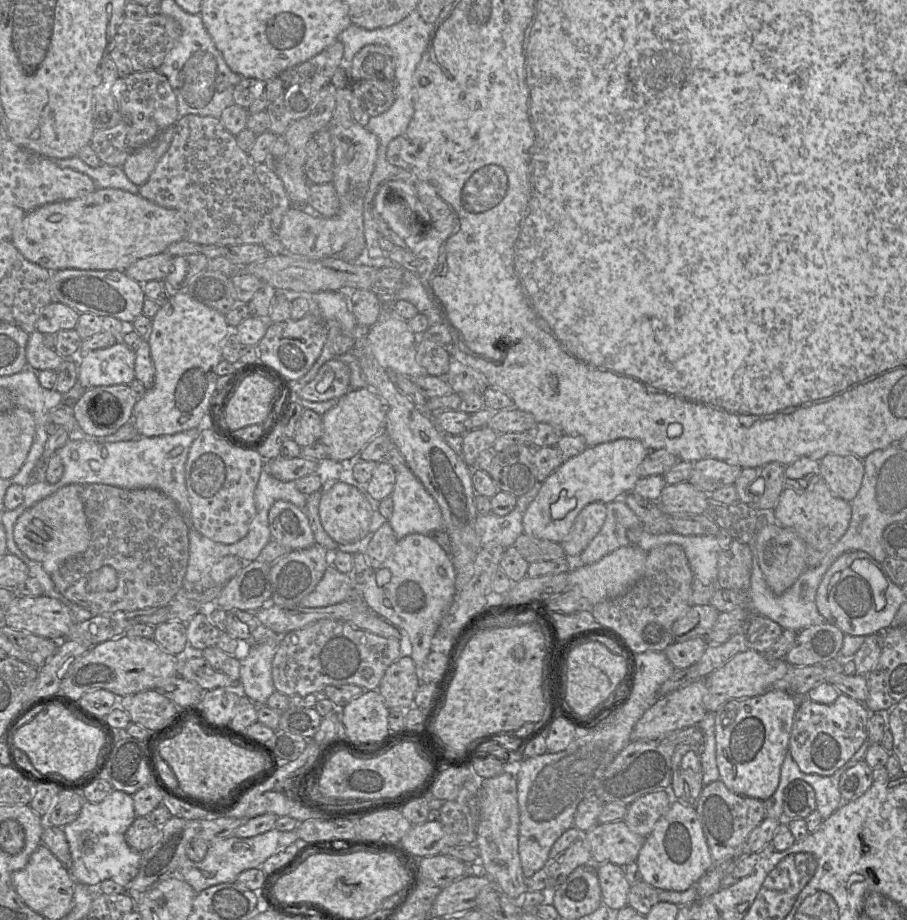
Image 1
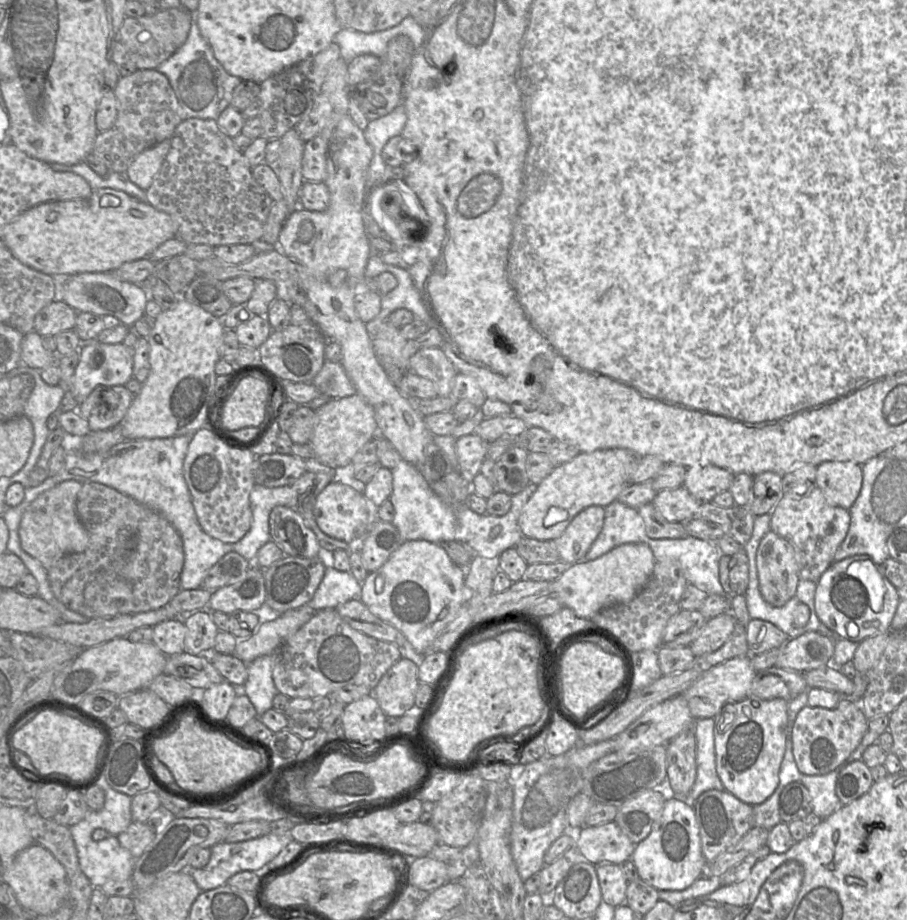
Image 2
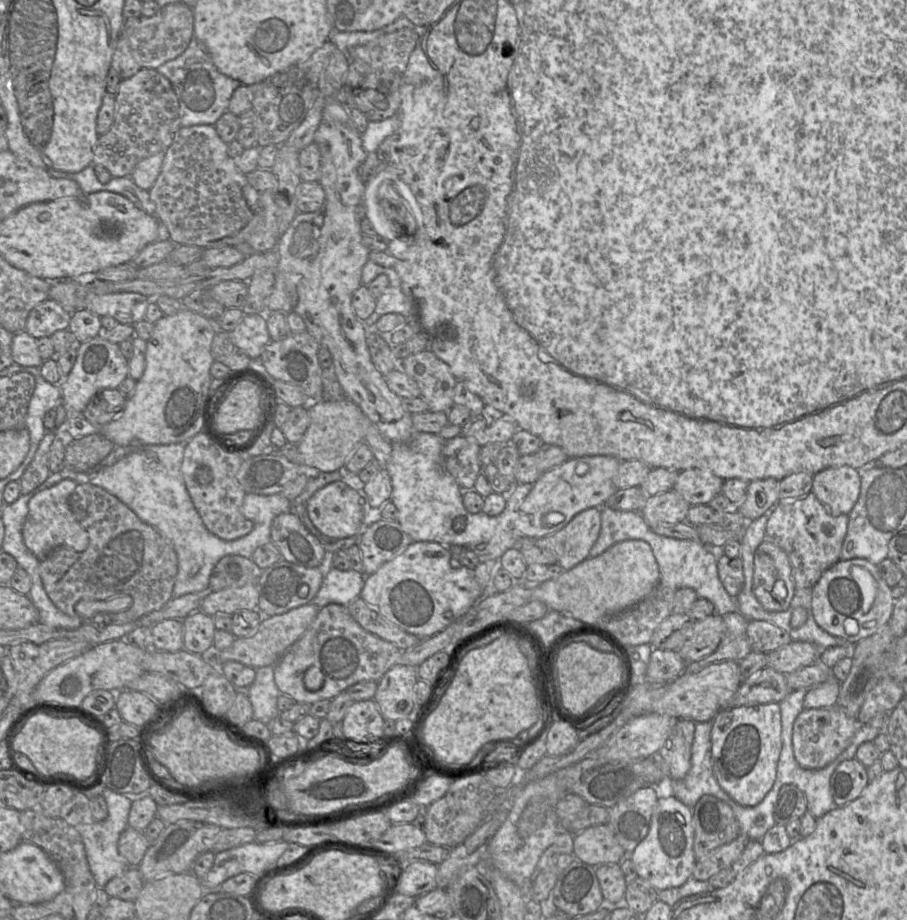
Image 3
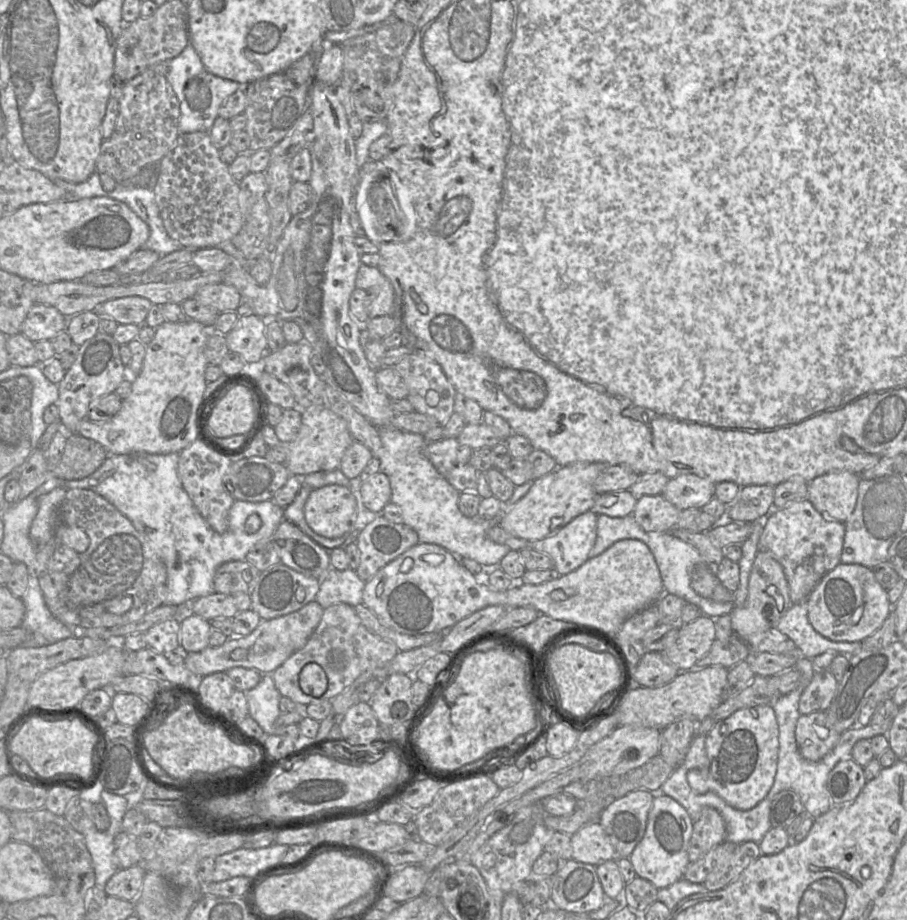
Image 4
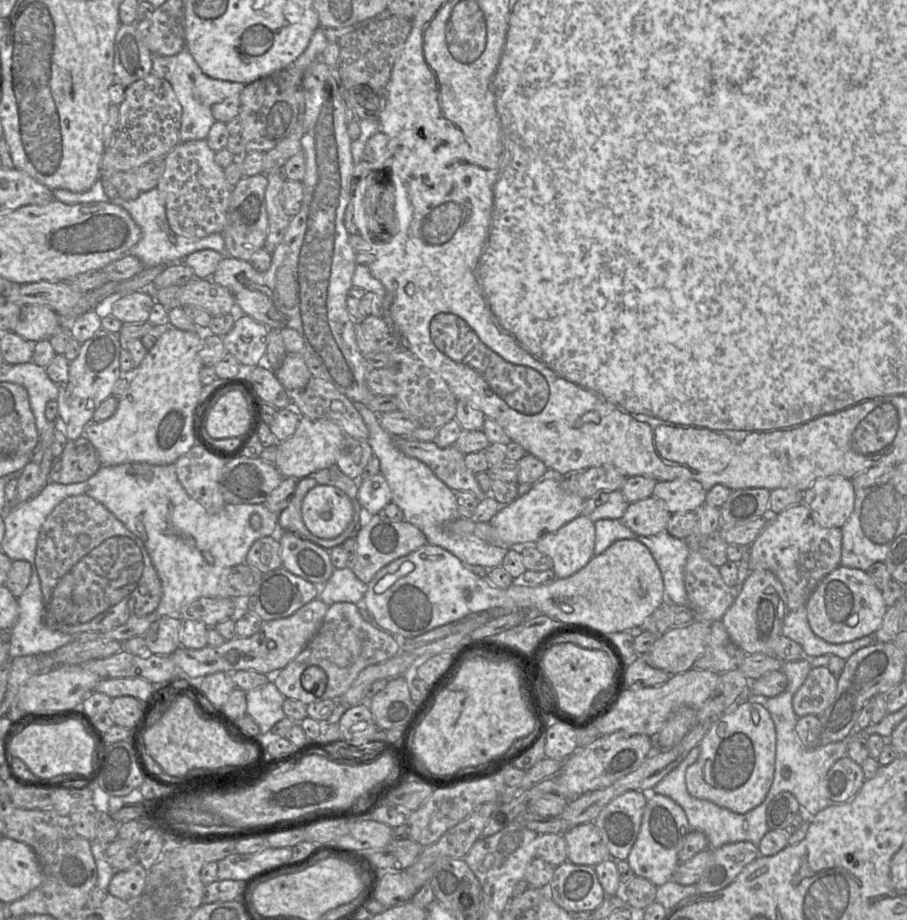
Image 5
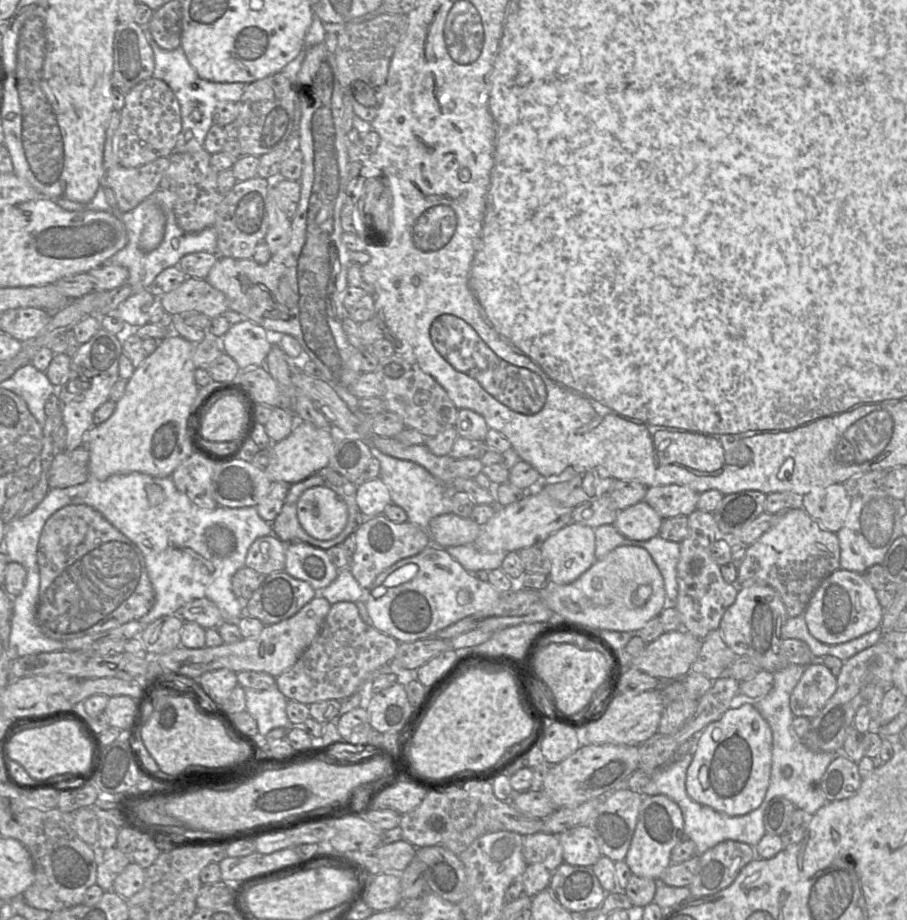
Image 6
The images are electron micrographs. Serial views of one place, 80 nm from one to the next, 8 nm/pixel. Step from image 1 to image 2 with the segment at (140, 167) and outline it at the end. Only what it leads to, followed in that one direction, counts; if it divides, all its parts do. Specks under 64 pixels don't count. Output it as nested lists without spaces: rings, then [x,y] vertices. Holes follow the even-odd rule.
[[[171,138],[141,152],[129,165],[126,174],[131,182],[146,191],[159,172],[171,147]]]

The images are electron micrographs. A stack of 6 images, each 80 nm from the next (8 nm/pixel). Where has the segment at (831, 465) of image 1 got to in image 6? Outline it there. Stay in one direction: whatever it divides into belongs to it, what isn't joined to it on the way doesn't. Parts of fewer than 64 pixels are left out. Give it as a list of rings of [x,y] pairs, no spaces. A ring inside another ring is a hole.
[[[842,483],[813,488],[799,499],[799,505],[826,530],[837,533],[851,506]]]

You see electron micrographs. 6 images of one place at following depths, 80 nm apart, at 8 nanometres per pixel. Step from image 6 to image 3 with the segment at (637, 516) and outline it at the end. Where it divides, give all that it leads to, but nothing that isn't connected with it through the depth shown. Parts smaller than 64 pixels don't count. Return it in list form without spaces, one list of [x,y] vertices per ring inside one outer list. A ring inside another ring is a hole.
[[[675,490],[648,496],[641,514],[649,527],[685,522],[691,505]]]

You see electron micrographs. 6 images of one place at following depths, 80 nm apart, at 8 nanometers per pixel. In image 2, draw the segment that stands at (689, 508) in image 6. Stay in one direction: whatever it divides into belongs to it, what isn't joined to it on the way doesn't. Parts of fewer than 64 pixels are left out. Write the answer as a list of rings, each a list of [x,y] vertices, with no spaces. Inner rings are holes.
[[[694,465],[687,468],[682,486],[698,501],[712,502],[716,495],[729,489],[734,476],[735,475],[729,470],[714,465]]]

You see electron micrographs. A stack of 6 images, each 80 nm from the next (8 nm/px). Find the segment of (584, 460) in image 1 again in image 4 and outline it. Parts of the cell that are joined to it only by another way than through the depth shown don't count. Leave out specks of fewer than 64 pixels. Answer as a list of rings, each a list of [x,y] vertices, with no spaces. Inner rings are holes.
[[[577,462],[566,466],[558,466],[554,471],[533,481],[528,493],[520,499],[511,509],[504,509],[502,504],[501,515],[497,523],[508,533],[529,541],[541,540],[558,532],[575,517],[591,510],[597,494],[594,481],[602,472],[604,463]]]

